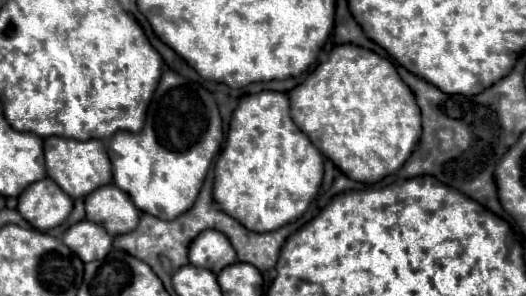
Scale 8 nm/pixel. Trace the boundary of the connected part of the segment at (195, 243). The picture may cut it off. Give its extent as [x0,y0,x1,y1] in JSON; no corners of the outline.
[188,230,236,274]

